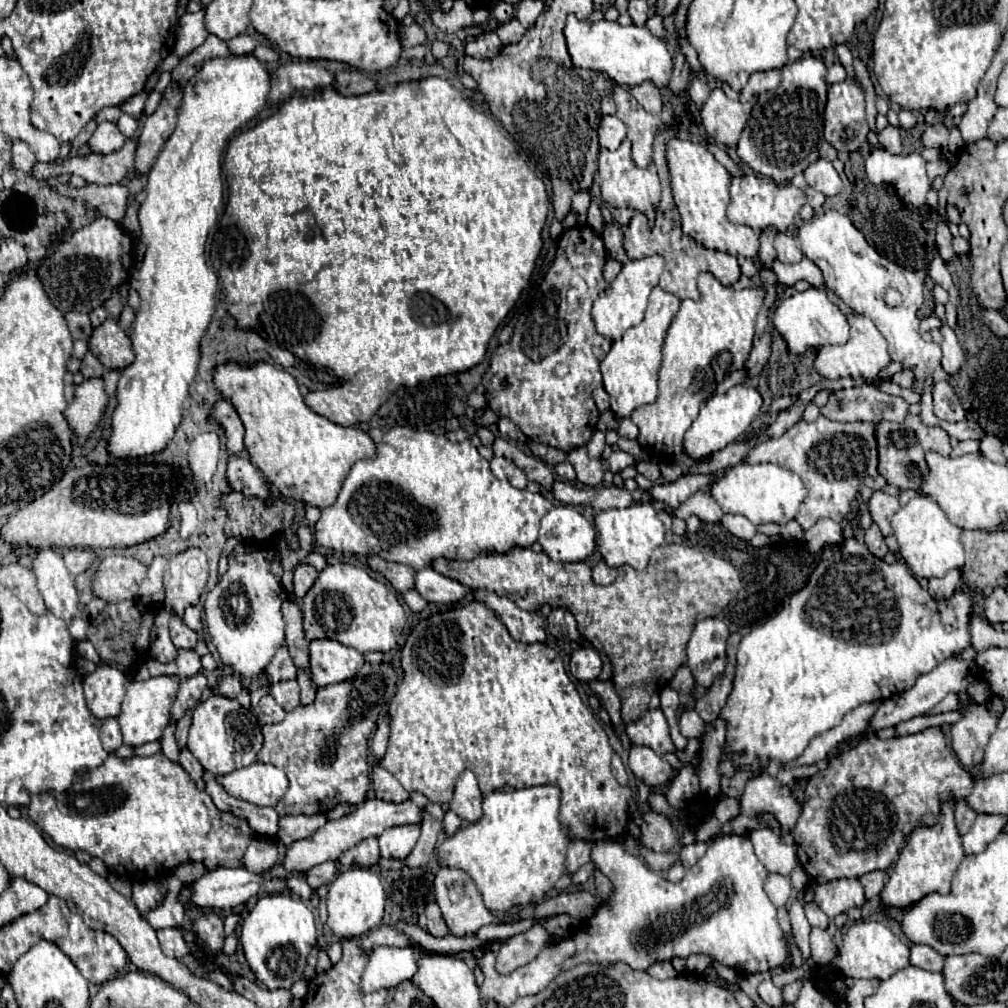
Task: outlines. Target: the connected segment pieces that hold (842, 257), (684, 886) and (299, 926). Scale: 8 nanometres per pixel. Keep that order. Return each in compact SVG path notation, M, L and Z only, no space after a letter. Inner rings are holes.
M826 211L806 221L800 227L798 243L802 253L822 271L826 287L852 311L862 313L876 323L878 331L888 341L892 361L900 361L904 369L912 369L916 379L930 379L934 369L940 365L942 351L940 345L922 341L918 333L918 309L924 303L924 279L915 271L902 269L878 255L876 249L866 243L862 231L852 225L848 215L840 215L838 211Z
M726 835L712 843L706 855L694 867L690 867L684 879L680 879L678 883L663 879L657 872L648 869L639 856L624 851L620 841L598 841L592 849L592 861L614 885L608 903L598 907L598 911L590 919L574 929L572 937L550 943L532 963L522 965L508 975L500 975L494 967L494 953L486 953L480 959L480 967L484 971L482 999L494 999L498 1007L508 1007L522 995L536 995L544 991L554 977L580 963L598 963L602 967L610 967L622 961L632 969L646 971L658 961L670 961L674 957L686 959L694 953L704 953L716 963L730 967L738 973L766 973L784 965L786 949L782 943L782 931L776 921L776 907L764 893L764 879L768 871L754 855L752 843L746 835Z
M274 893L260 897L242 923L240 943L246 961L260 983L264 983L270 991L290 989L294 981L302 979L306 959L316 945L314 915L300 899L294 899L290 895Z

